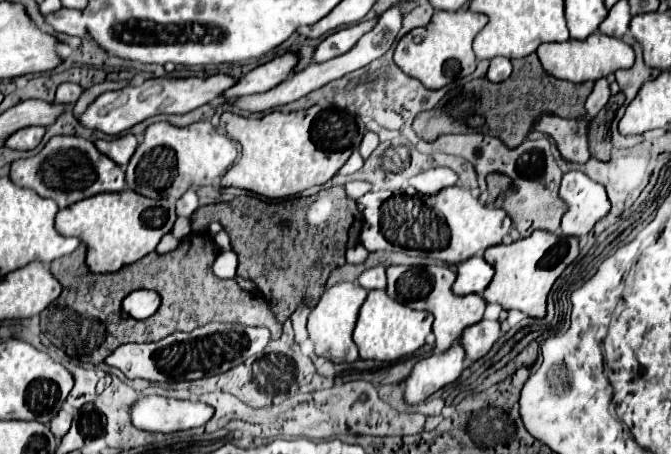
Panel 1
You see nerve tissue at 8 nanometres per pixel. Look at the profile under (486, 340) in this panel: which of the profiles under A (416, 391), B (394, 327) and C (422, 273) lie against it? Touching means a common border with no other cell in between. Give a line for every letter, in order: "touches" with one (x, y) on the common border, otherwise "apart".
A: touches (464, 351)
B: apart
C: touches (468, 326)

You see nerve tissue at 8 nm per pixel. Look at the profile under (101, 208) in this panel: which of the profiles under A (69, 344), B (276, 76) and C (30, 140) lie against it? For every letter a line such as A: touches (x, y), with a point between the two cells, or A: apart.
A: touches (115, 270)
B: apart
C: apart

